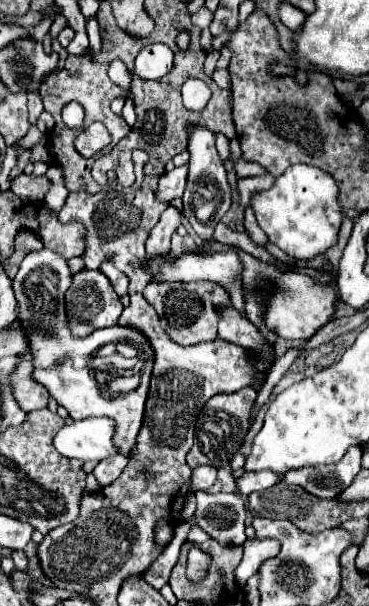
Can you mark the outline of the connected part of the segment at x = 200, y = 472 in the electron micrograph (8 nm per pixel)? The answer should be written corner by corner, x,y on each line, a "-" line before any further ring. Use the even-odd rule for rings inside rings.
195,467
191,473
191,493
195,491
207,491
217,477
217,469
215,467

